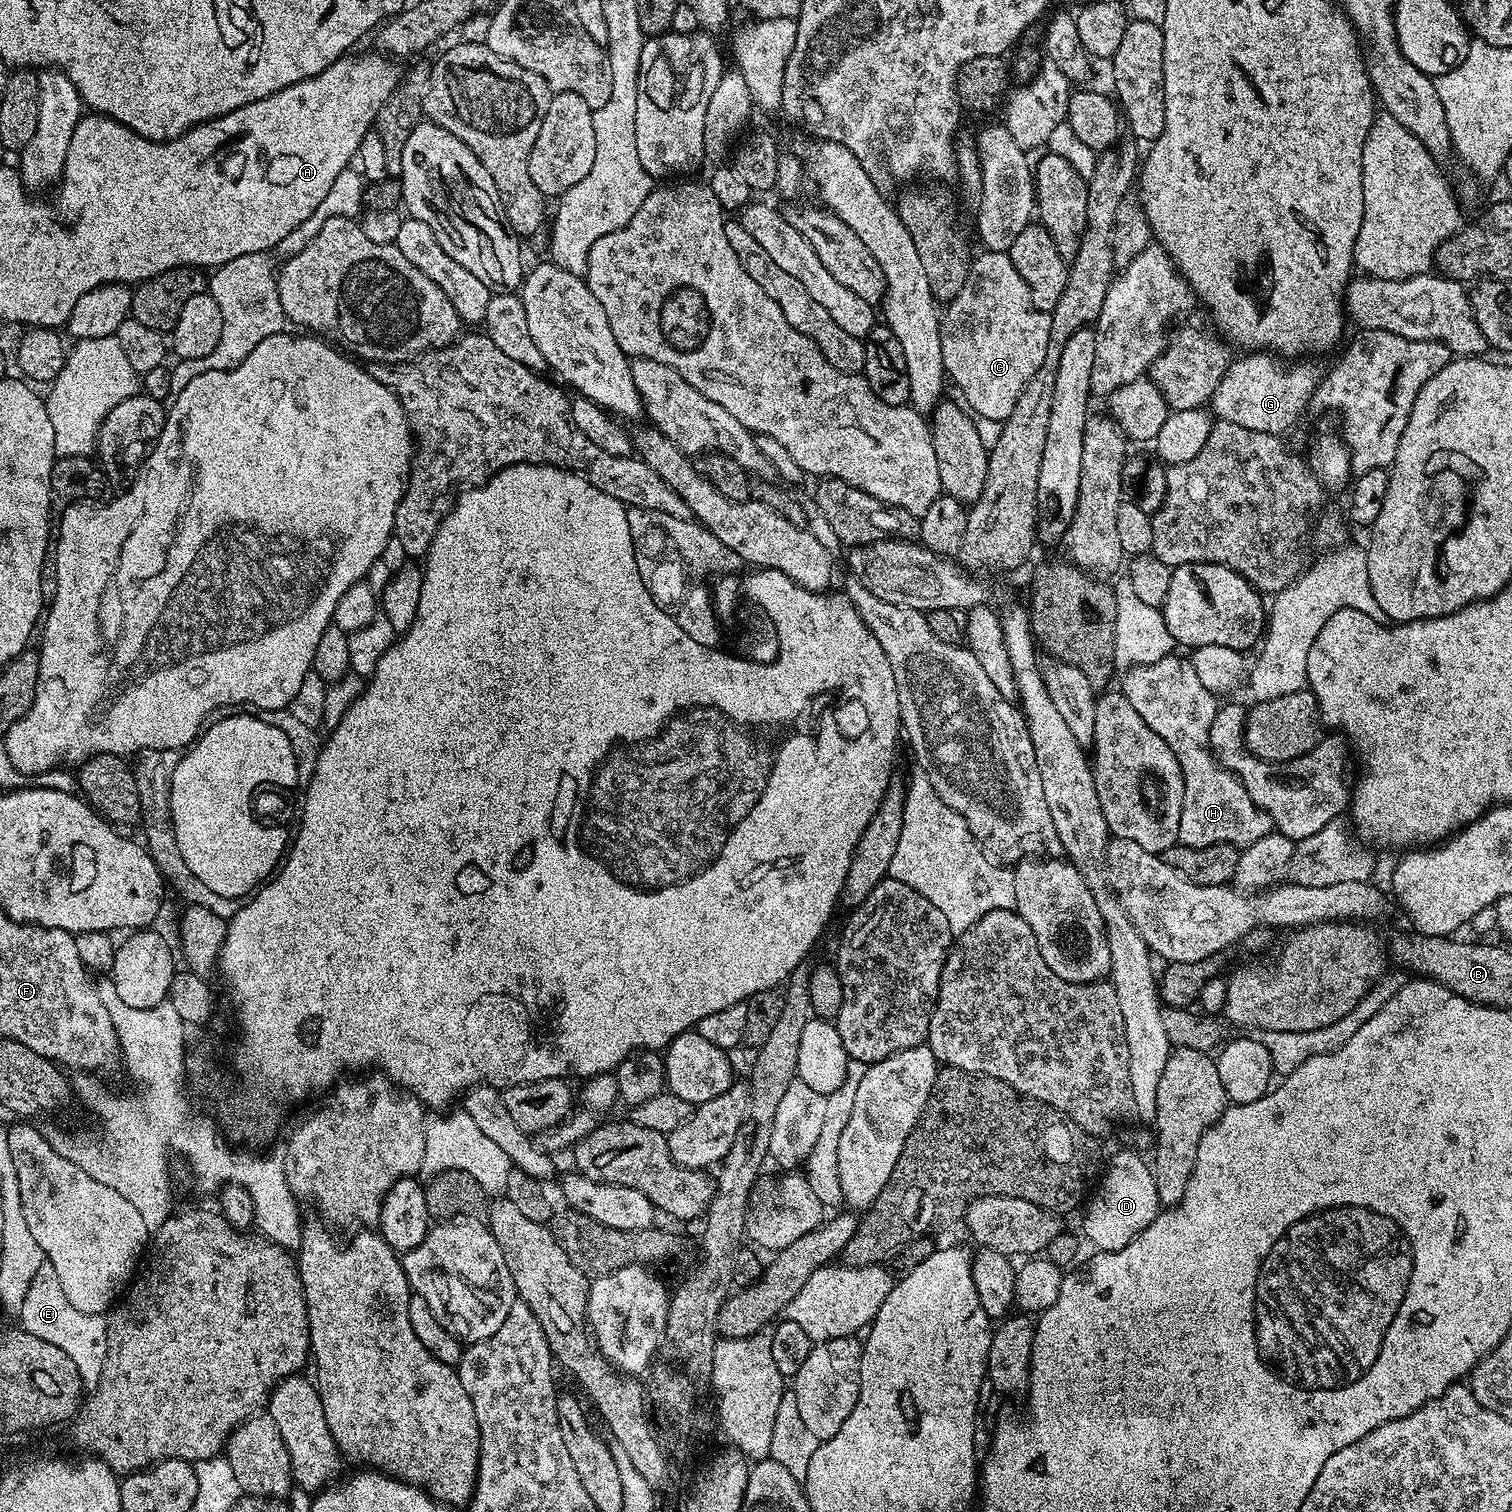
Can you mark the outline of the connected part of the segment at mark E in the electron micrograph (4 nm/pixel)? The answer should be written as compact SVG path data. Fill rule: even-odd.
M44 1261L38 1268L34 1279L30 1282L26 1299L18 1313L20 1326L24 1331L41 1338L44 1342L53 1343L60 1350L69 1355L79 1372L81 1383L88 1388L93 1388L101 1376L101 1362L103 1353L106 1350L106 1334L108 1333L107 1317L100 1313L84 1314L75 1309L66 1294L63 1293L62 1282L55 1273L54 1266Z

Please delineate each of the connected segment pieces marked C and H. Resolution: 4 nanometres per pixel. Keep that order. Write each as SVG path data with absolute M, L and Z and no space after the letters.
M1007 252L981 253L973 259L960 293L947 301L948 309L943 309L942 362L951 387L953 384L964 395L963 403L981 421L1003 422L1014 410L1014 402L1018 402L1018 394L1022 394L1034 370L1042 366L1042 358L1046 358L1052 317L1032 305L1030 290L1022 282L1022 274L1014 270Z
M1179 654L1166 658L1158 658L1158 662L1149 664L1134 664L1127 669L1128 672L1118 684L1119 691L1124 693L1126 702L1142 714L1142 722L1170 746L1170 750L1178 758L1178 766L1184 775L1184 793L1182 794L1182 816L1178 822L1178 841L1186 846L1210 846L1211 844L1234 844L1243 850L1248 845L1258 842L1258 838L1266 838L1266 834L1274 831L1270 814L1262 810L1250 798L1246 786L1235 774L1220 765L1220 761L1212 755L1208 748L1210 738L1210 722L1214 722L1214 714L1218 707L1217 697L1206 686L1202 686L1198 674L1194 674L1191 659L1184 660Z

